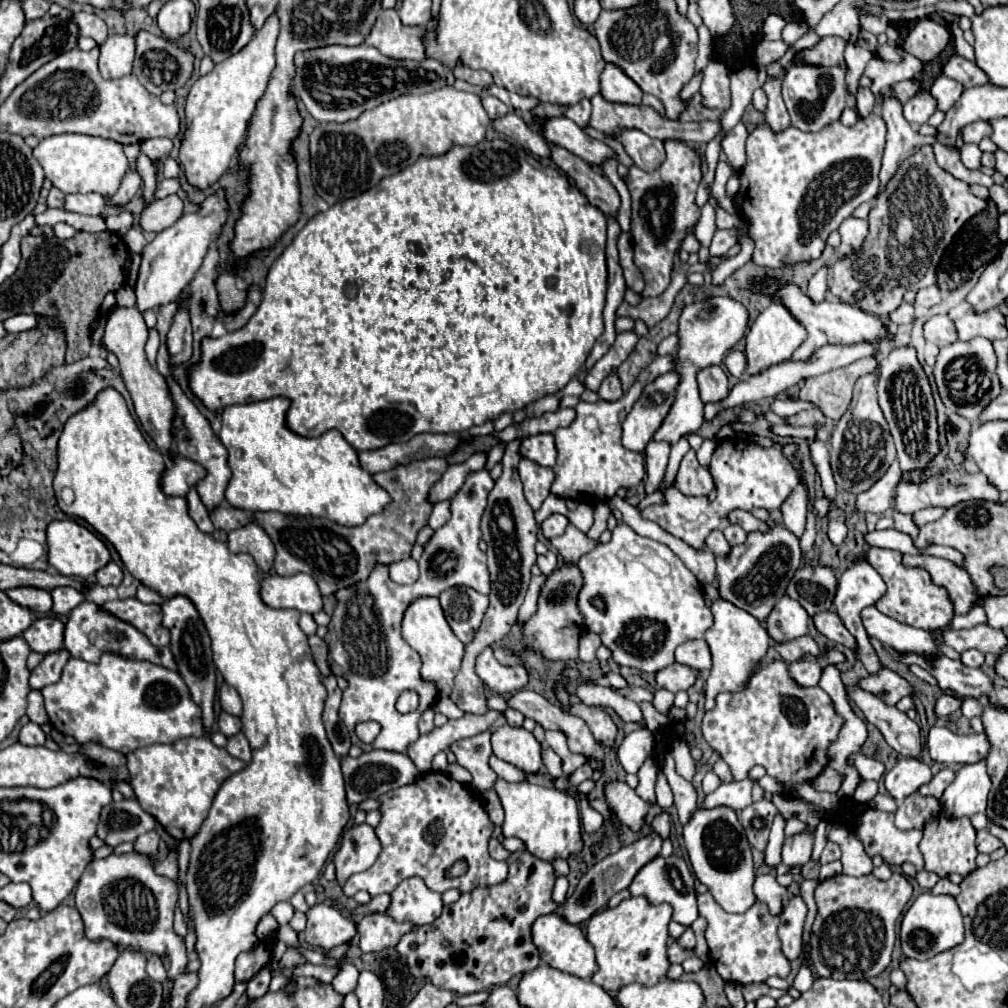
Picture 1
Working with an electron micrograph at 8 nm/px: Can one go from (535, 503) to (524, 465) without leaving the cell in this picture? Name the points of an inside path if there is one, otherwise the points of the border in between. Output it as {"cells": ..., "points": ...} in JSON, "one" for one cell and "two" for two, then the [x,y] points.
{"cells":"one","points":[[536,497]]}

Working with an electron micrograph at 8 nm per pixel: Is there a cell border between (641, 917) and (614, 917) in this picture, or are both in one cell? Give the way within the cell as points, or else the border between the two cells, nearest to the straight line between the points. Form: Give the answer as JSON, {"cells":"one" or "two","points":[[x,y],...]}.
{"cells":"one","points":[[627,908]]}

